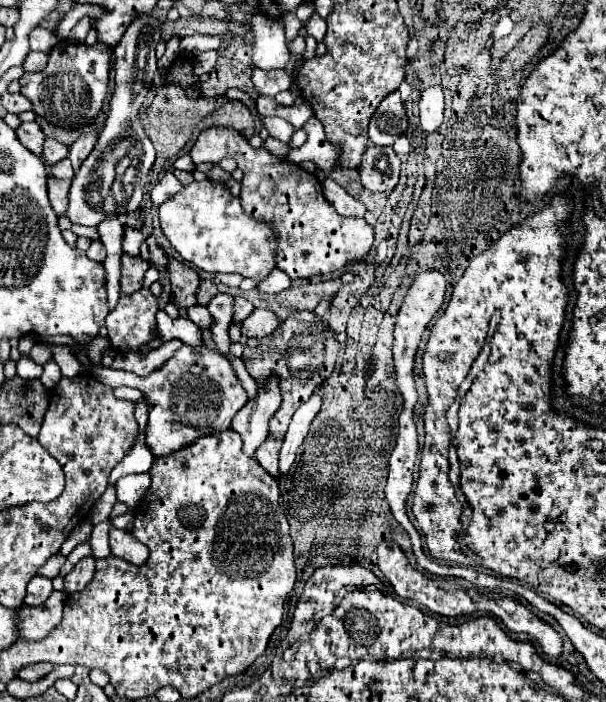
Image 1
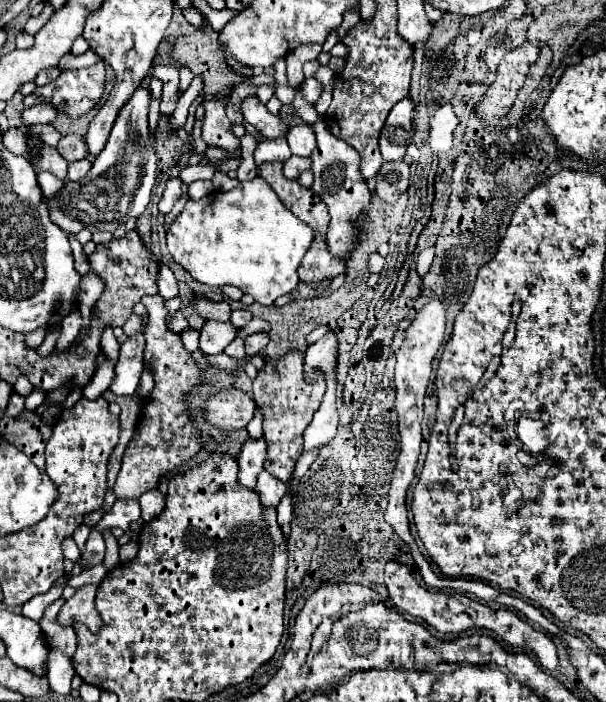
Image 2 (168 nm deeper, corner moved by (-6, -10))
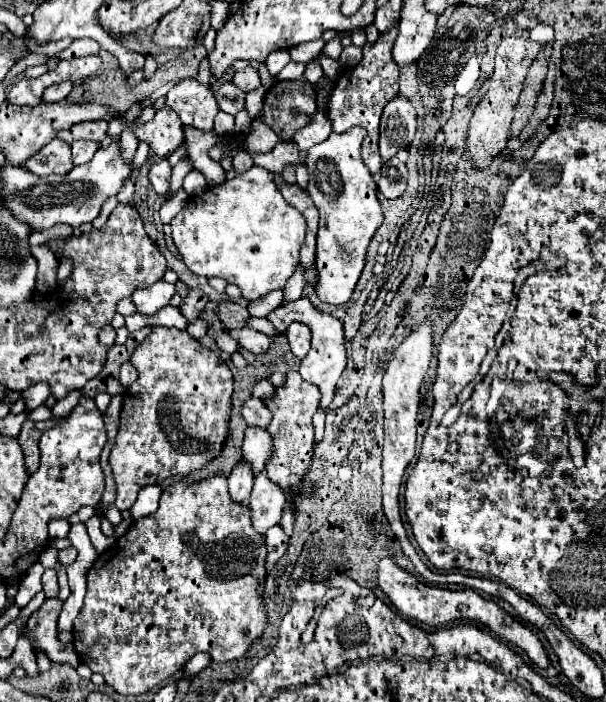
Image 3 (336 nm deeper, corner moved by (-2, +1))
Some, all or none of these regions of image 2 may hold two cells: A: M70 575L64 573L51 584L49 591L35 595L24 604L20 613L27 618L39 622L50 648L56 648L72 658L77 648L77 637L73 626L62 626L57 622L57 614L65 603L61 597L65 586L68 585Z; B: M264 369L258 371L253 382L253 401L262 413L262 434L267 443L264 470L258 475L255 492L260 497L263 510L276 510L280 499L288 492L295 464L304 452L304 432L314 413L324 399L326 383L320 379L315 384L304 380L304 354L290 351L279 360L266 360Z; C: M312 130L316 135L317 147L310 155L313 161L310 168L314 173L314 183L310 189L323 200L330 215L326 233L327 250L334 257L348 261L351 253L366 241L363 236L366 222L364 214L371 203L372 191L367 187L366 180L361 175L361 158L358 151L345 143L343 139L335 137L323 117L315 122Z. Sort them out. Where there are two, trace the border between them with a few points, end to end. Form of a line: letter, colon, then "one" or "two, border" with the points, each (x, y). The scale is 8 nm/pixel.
A: two, border (60, 597), (44, 609), (40, 622)
B: two, border (263, 470), (276, 478), (288, 484)
C: one

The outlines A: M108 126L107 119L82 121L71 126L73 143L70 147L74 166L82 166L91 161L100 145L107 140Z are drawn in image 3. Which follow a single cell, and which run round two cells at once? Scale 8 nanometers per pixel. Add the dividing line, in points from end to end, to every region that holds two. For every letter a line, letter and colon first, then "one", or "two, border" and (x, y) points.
A: two, border (73, 141), (77, 139), (90, 139), (100, 144)

